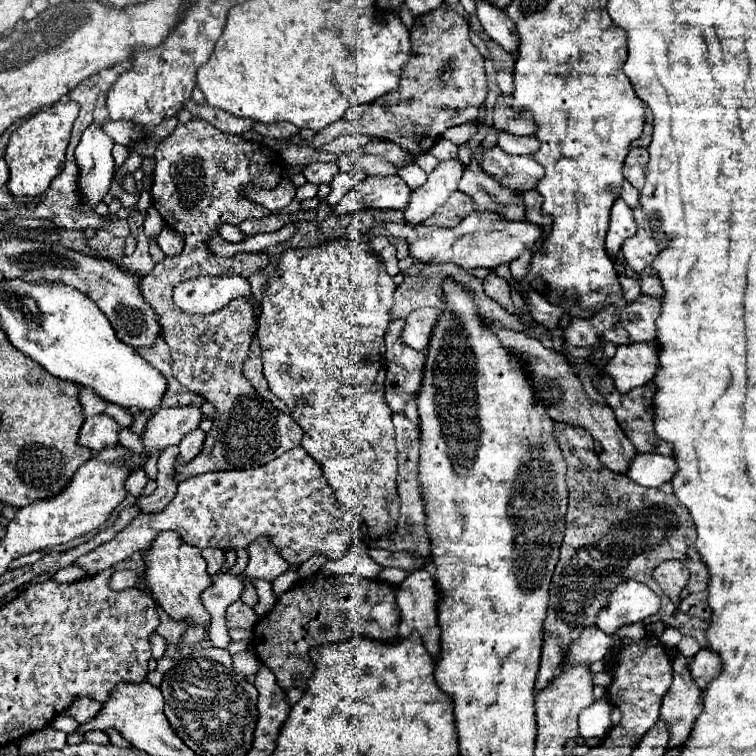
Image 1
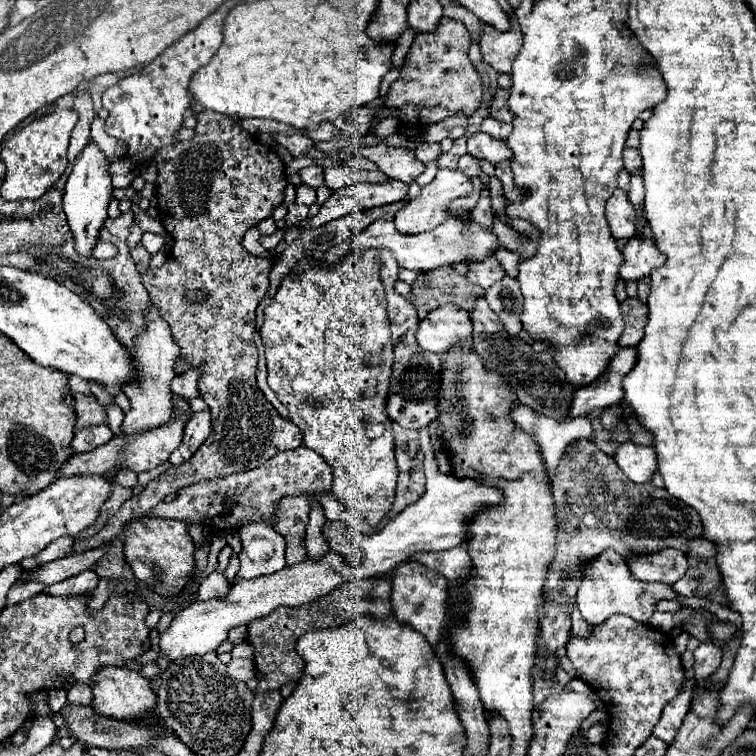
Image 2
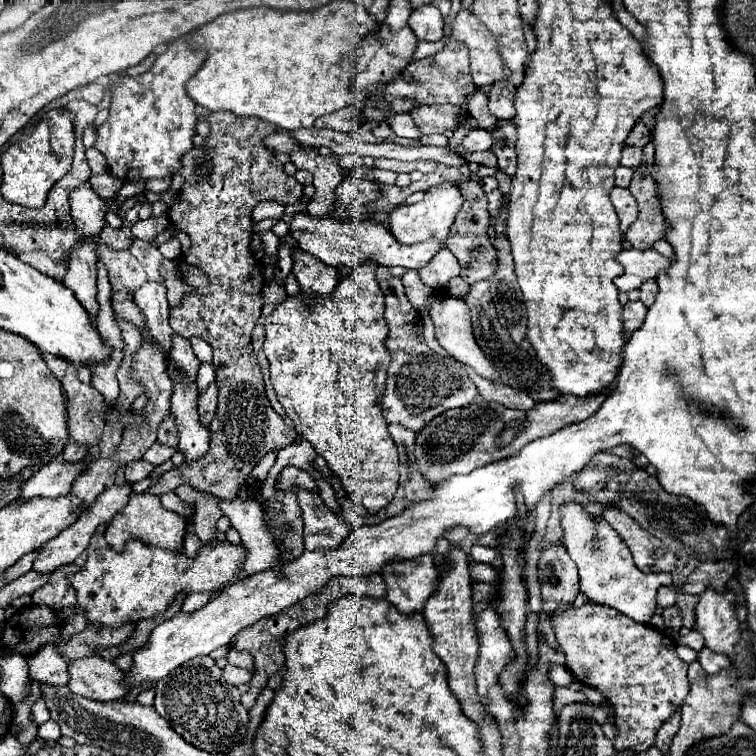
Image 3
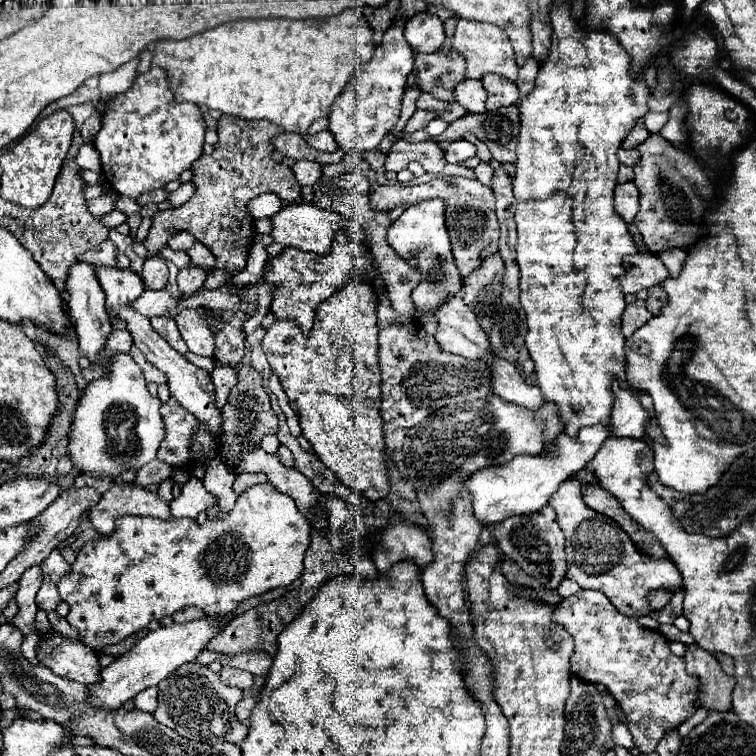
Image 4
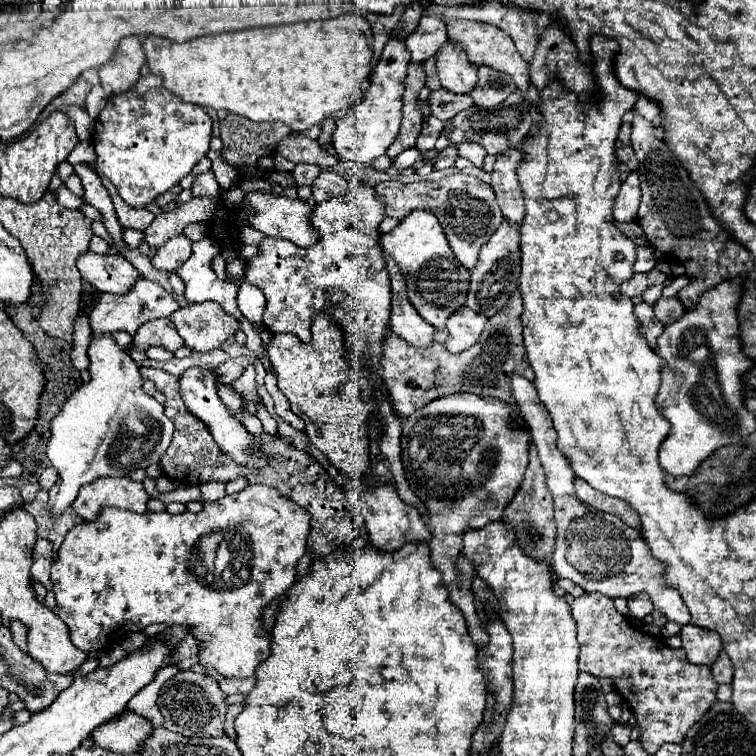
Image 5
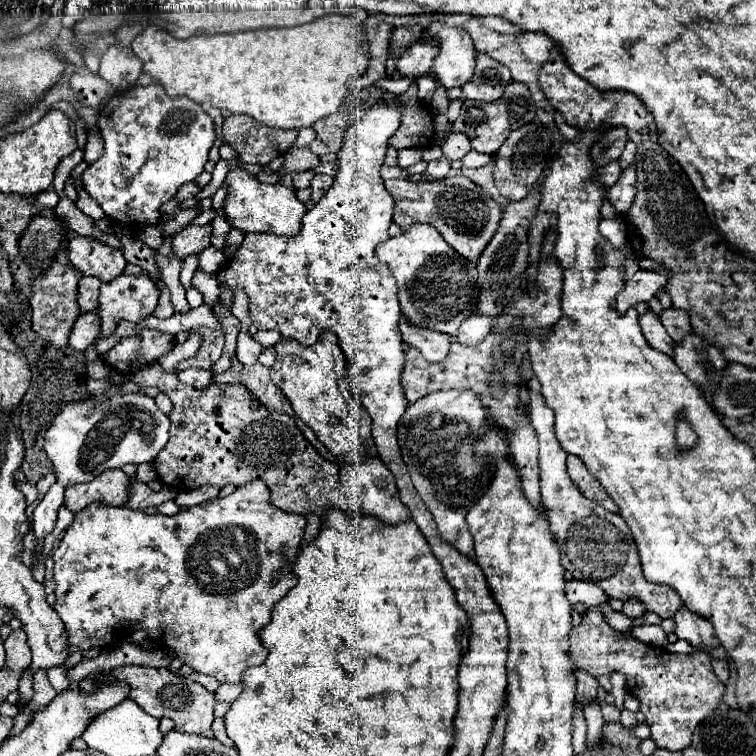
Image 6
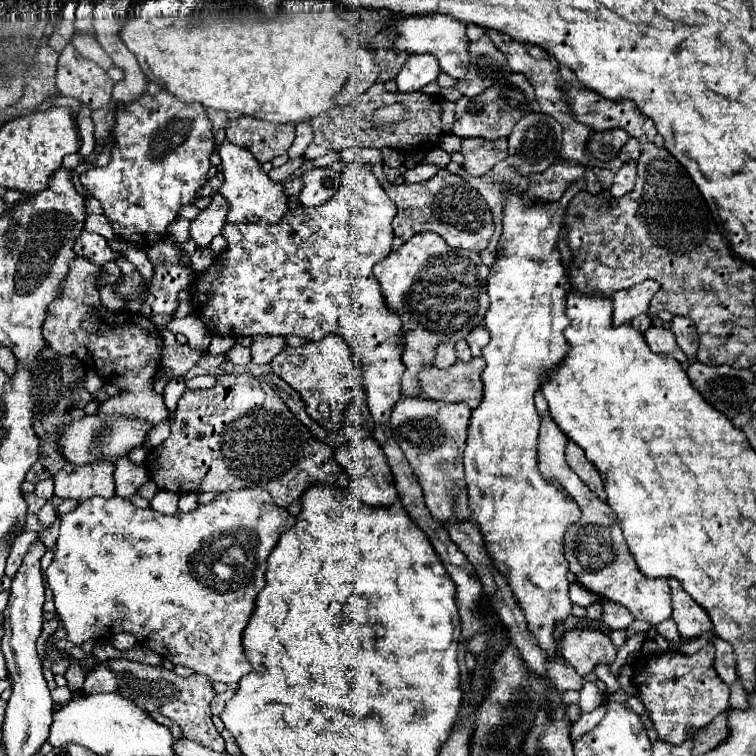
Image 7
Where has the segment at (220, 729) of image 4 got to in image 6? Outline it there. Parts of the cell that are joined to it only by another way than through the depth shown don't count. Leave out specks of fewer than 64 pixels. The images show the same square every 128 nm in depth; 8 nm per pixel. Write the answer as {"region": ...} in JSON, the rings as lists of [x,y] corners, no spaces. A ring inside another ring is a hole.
{"region":[[[124,666],[118,670],[112,670],[104,676],[110,676],[114,680],[122,680],[130,686],[130,698],[148,714],[154,718],[170,718],[174,722],[174,728],[178,732],[190,732],[212,738],[212,720],[214,720],[214,694],[208,692],[202,684],[180,678],[168,668],[144,668],[144,666]]]}

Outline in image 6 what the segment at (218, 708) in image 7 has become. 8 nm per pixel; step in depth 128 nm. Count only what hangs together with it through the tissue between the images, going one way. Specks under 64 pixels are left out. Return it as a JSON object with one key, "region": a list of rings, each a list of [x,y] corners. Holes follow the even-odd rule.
{"region":[[[240,682],[238,684],[220,684],[218,690],[214,692],[214,696],[218,702],[234,702],[242,690],[244,690],[244,686]]]}

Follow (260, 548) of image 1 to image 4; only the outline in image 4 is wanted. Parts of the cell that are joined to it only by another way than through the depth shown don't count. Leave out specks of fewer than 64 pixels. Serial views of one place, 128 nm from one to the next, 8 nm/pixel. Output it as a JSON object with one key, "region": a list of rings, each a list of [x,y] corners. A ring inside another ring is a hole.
{"region":[[[190,478],[184,484],[182,494],[176,500],[172,500],[170,510],[174,518],[196,518],[200,512],[204,512],[214,504],[218,504],[218,500],[204,488],[202,480]],[[186,607],[183,610],[176,612],[172,618],[175,622],[182,623],[205,617],[205,614],[196,607]]]}

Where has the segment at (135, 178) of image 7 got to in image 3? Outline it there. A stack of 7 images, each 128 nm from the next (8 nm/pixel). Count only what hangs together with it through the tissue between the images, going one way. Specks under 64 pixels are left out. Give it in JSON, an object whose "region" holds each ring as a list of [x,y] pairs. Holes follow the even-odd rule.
{"region":[[[178,38],[176,42],[168,44],[166,52],[156,58],[154,66],[148,72],[140,74],[138,78],[124,76],[124,80],[116,80],[116,84],[110,90],[112,104],[110,104],[108,120],[98,128],[98,138],[94,144],[106,156],[112,176],[138,182],[138,180],[148,180],[148,178],[172,176],[176,168],[180,168],[182,154],[192,148],[192,136],[196,134],[194,126],[198,120],[194,112],[196,104],[192,102],[192,98],[188,98],[184,86],[202,68],[204,60],[206,60],[204,50],[196,50],[184,38]]]}

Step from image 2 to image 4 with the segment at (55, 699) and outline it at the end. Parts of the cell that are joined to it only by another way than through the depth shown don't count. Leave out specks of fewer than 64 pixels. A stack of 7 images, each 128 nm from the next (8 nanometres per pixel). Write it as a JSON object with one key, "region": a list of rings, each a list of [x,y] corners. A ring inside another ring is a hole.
{"region":[[[58,632],[42,636],[38,660],[58,676],[76,680],[80,684],[94,684],[102,680],[98,654],[92,648],[86,648],[82,642],[70,640]]]}

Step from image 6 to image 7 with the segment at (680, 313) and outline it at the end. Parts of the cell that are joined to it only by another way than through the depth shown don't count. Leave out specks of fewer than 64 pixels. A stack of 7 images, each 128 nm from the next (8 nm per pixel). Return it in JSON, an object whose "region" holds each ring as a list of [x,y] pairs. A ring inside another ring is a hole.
{"region":[[[674,316],[670,330],[676,336],[678,346],[682,348],[682,352],[686,352],[686,356],[696,356],[698,350],[698,334],[694,328],[694,322],[688,316]]]}

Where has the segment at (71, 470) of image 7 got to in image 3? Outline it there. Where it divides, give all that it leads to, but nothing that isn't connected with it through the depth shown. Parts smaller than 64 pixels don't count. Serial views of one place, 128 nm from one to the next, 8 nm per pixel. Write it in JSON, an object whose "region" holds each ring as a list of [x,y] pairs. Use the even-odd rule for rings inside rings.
{"region":[[[132,494],[130,502],[114,516],[114,520],[106,528],[106,542],[116,548],[118,552],[124,550],[124,544],[128,540],[140,540],[148,546],[156,548],[168,548],[168,550],[182,550],[186,536],[186,520],[174,512],[168,512],[162,508],[160,498],[152,494]]]}

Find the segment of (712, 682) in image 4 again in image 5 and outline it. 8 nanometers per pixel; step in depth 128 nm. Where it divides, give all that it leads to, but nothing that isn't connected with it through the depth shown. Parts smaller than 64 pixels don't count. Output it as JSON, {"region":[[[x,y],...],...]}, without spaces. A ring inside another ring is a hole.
{"region":[[[688,624],[680,632],[682,650],[686,652],[688,662],[712,666],[720,654],[720,636],[716,632],[708,632],[694,624]]]}

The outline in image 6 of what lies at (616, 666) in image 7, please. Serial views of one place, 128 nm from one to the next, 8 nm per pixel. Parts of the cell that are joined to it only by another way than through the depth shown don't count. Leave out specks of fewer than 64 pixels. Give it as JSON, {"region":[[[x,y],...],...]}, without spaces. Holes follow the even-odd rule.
{"region":[[[614,672],[610,676],[610,682],[612,684],[612,695],[614,696],[615,699],[615,706],[623,710],[624,709],[624,698],[627,694],[626,690],[626,678],[624,675]]]}

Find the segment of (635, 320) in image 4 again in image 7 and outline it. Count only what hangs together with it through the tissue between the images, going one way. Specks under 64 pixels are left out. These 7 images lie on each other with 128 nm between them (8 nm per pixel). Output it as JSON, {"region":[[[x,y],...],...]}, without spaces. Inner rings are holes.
{"region":[[[650,326],[644,332],[644,338],[646,338],[646,342],[648,342],[652,352],[656,352],[656,354],[670,354],[678,362],[686,362],[686,354],[678,348],[676,338],[674,338],[674,334],[668,328],[664,328],[664,326]]]}

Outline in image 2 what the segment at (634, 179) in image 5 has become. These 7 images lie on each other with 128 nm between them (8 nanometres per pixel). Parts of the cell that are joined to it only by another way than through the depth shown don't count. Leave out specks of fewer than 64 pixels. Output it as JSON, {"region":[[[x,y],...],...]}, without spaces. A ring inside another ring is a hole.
{"region":[[[620,188],[614,190],[606,204],[606,218],[612,230],[612,236],[618,238],[632,238],[636,234],[636,214],[632,204],[628,202],[628,194]]]}

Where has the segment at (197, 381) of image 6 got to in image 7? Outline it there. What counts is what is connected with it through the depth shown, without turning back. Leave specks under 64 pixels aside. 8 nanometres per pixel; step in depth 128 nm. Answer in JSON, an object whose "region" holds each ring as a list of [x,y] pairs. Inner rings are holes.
{"region":[[[183,377],[173,378],[165,387],[162,395],[168,412],[176,410],[179,398],[186,390],[185,381]],[[167,418],[160,424],[156,425],[148,435],[148,442],[146,442],[146,448],[148,450],[160,445],[170,434],[170,423]]]}

